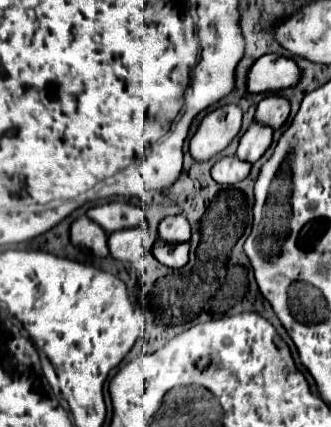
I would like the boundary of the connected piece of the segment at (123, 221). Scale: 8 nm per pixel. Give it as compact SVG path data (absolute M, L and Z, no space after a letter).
M105 203L89 209L87 217L101 225L107 233L113 233L131 227L143 227L141 223L145 219L145 213L133 203Z

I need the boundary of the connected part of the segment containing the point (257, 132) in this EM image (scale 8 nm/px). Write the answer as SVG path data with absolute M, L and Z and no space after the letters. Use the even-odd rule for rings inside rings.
M251 123L251 127L247 129L247 133L239 139L237 157L241 161L255 163L257 159L261 159L261 155L271 145L271 137L273 137L271 129L267 129L265 125L259 125L259 123Z

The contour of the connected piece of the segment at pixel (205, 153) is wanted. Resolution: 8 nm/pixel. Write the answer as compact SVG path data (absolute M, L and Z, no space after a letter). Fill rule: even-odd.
M225 105L211 111L199 125L189 143L189 153L195 161L203 163L219 155L241 129L241 109L237 105Z

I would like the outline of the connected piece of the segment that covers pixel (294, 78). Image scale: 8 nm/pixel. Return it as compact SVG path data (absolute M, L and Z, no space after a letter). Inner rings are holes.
M263 55L249 69L247 89L249 93L283 91L295 87L301 79L301 69L297 61L285 55Z

